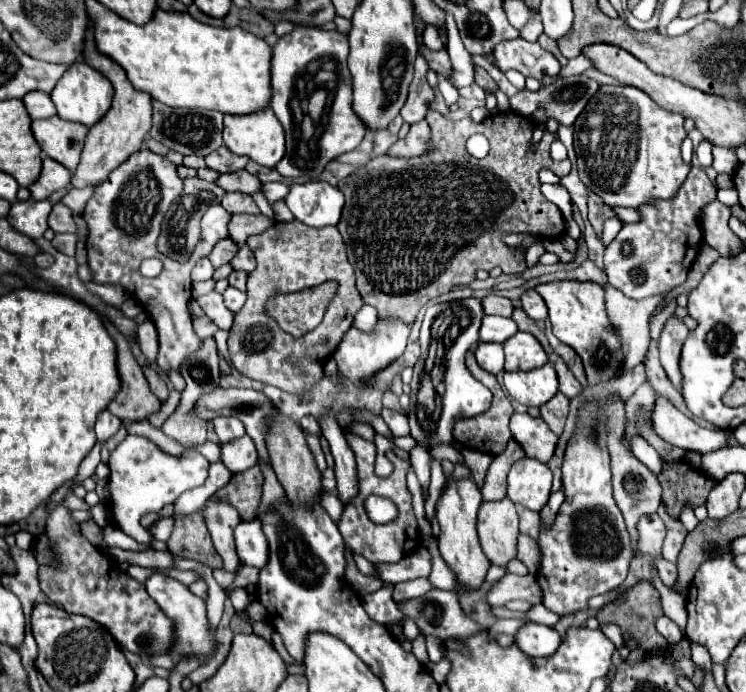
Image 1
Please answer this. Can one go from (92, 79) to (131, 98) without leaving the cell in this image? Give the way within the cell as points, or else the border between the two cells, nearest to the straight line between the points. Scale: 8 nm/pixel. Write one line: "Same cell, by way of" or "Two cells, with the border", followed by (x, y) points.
Two cells, with the border (85, 62), (90, 67), (99, 69), (114, 88), (110, 109), (108, 109), (106, 115), (98, 123), (89, 128)

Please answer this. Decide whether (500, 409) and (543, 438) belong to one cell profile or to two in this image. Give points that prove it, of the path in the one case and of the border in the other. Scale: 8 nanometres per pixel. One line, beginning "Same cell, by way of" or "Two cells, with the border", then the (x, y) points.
Two cells, with the border (512, 438), (512, 432), (509, 424), (512, 415), (515, 413)

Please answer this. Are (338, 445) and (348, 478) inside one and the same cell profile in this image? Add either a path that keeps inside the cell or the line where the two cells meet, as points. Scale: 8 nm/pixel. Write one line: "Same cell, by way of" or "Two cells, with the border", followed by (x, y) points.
Same cell, by way of (341, 471)

